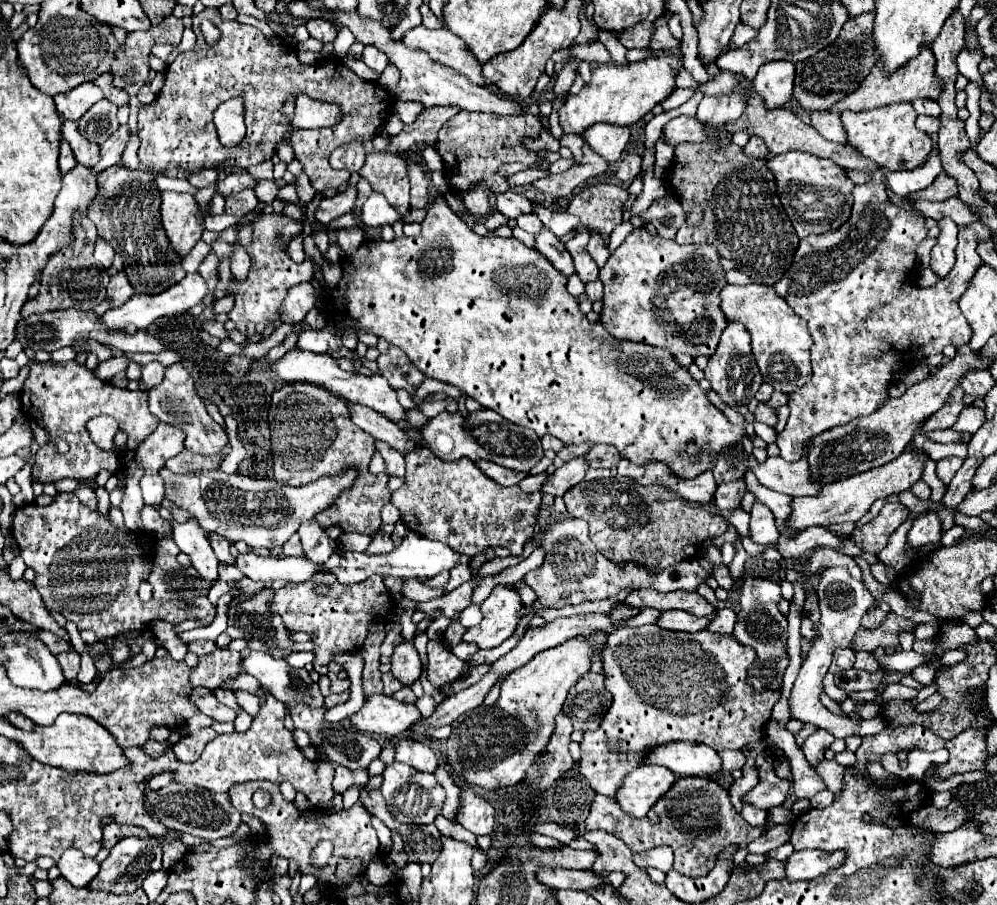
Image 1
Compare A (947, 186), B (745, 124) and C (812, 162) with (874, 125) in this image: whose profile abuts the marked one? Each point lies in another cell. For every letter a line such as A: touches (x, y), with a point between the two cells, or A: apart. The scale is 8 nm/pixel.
A: apart
B: touches (864, 155)
C: apart

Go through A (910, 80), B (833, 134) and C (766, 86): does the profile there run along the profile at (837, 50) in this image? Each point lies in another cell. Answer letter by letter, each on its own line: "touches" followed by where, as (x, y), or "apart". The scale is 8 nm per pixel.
A: touches (854, 90)
B: touches (819, 110)
C: touches (793, 80)

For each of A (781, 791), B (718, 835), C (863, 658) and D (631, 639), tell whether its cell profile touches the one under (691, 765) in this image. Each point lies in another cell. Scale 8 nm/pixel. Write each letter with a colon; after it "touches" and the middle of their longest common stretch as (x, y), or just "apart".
A: apart
B: touches (694, 775)
C: apart
D: touches (681, 740)

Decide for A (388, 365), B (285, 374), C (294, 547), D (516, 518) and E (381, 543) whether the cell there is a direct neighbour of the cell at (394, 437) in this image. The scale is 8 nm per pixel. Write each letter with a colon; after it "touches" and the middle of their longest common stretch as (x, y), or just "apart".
A: apart
B: touches (376, 411)
C: apart
D: touches (412, 450)
E: apart

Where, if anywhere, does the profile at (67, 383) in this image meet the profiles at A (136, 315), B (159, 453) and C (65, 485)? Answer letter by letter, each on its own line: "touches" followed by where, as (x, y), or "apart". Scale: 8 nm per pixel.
A: apart
B: touches (147, 437)
C: touches (73, 478)

